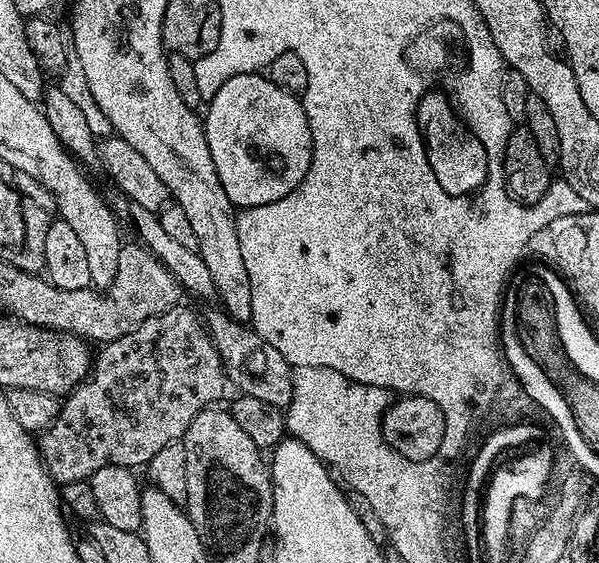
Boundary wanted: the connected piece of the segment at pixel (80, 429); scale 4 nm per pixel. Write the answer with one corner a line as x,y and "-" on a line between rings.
185,306
164,310
164,314
156,314
152,318
148,318
148,322
140,322
140,326
136,326
136,330
132,330
115,340
107,340
99,348
102,349
99,352
97,349
92,360
92,375
83,380
73,392
65,397
58,416
41,433
40,439
37,441
38,453
42,455
44,466
55,484
59,486
66,483
80,482
81,480
89,481
90,476
96,474
96,470
100,470
104,466
124,466
125,468
138,470
141,469
141,464
142,467
149,465
150,460
156,458
156,453
159,450
164,450
164,446
179,443
182,437
186,435
188,426
192,426
192,418
196,418
196,414
200,414
206,408
217,405
221,401
218,399
221,398
222,391
228,388
222,359
212,342
210,333
206,331
203,317
201,315
197,316
192,309
185,308

